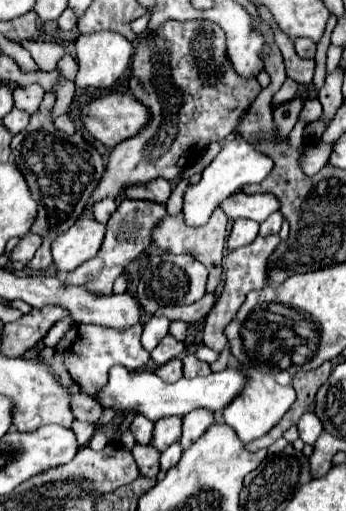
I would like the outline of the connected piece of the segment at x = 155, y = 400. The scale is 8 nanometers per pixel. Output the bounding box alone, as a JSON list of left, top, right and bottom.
[95,366,247,421]

